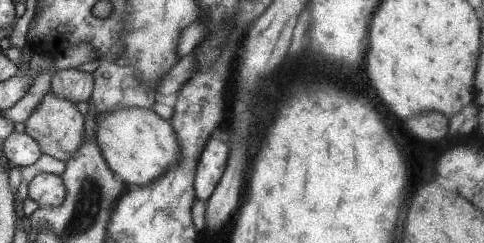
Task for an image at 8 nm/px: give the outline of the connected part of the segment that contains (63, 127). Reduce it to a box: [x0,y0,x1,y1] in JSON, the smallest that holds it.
[23,89,83,162]

